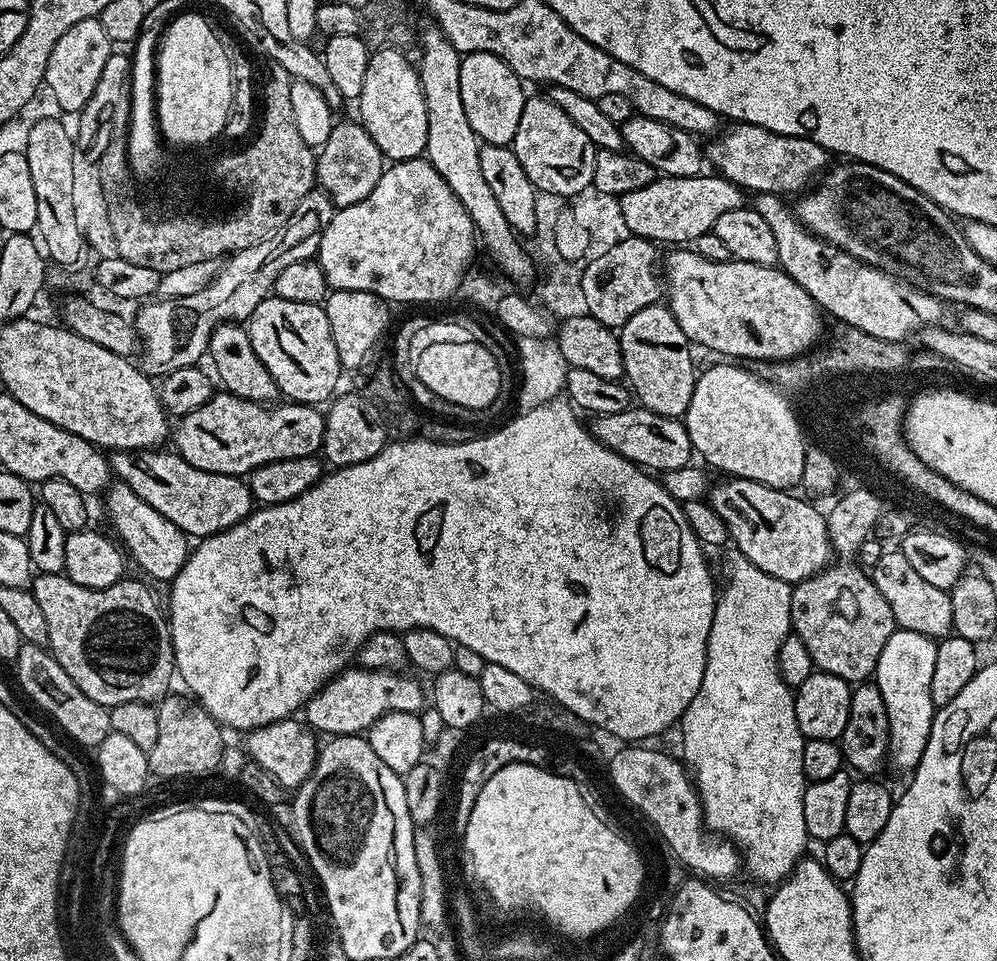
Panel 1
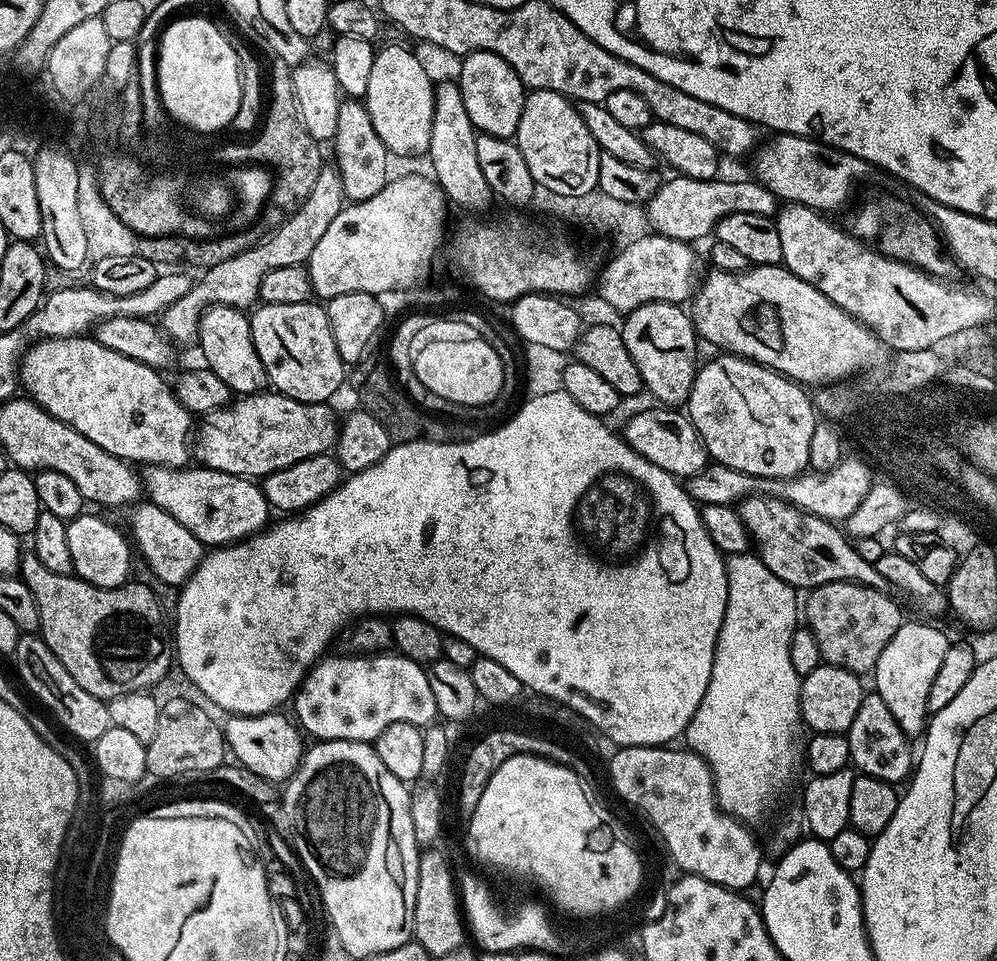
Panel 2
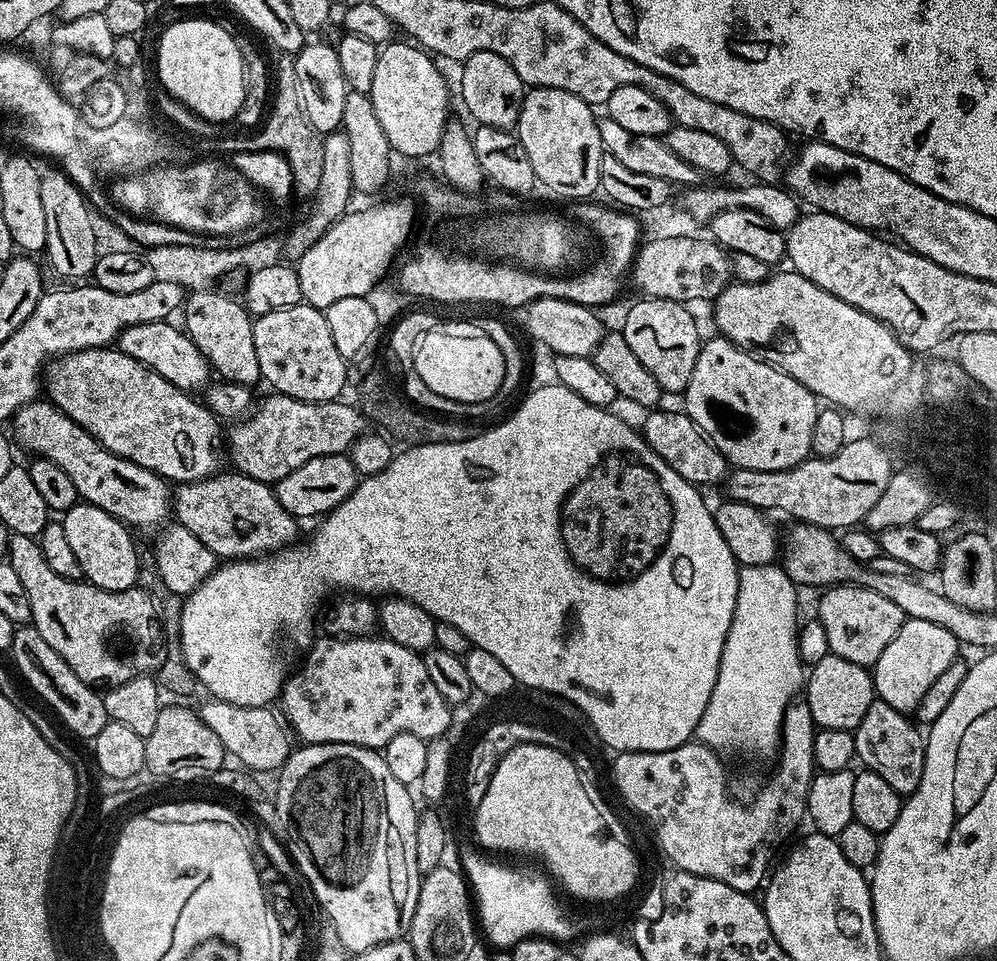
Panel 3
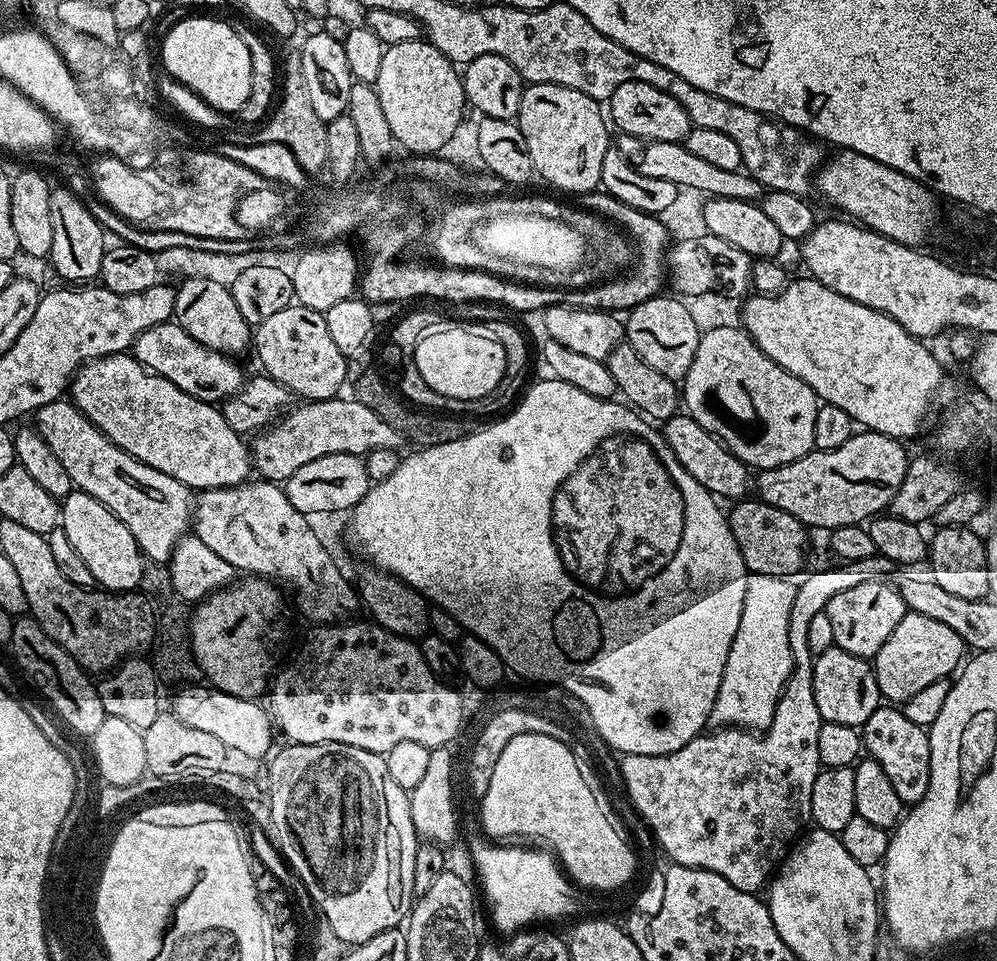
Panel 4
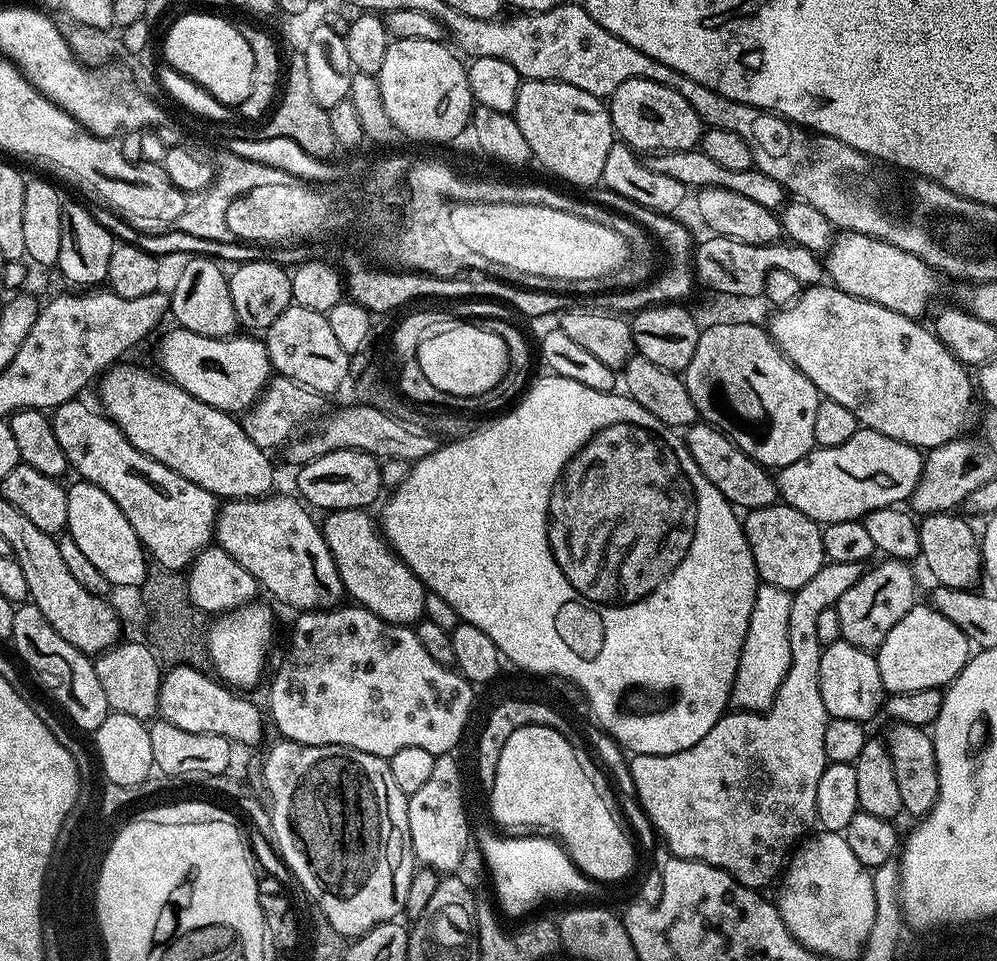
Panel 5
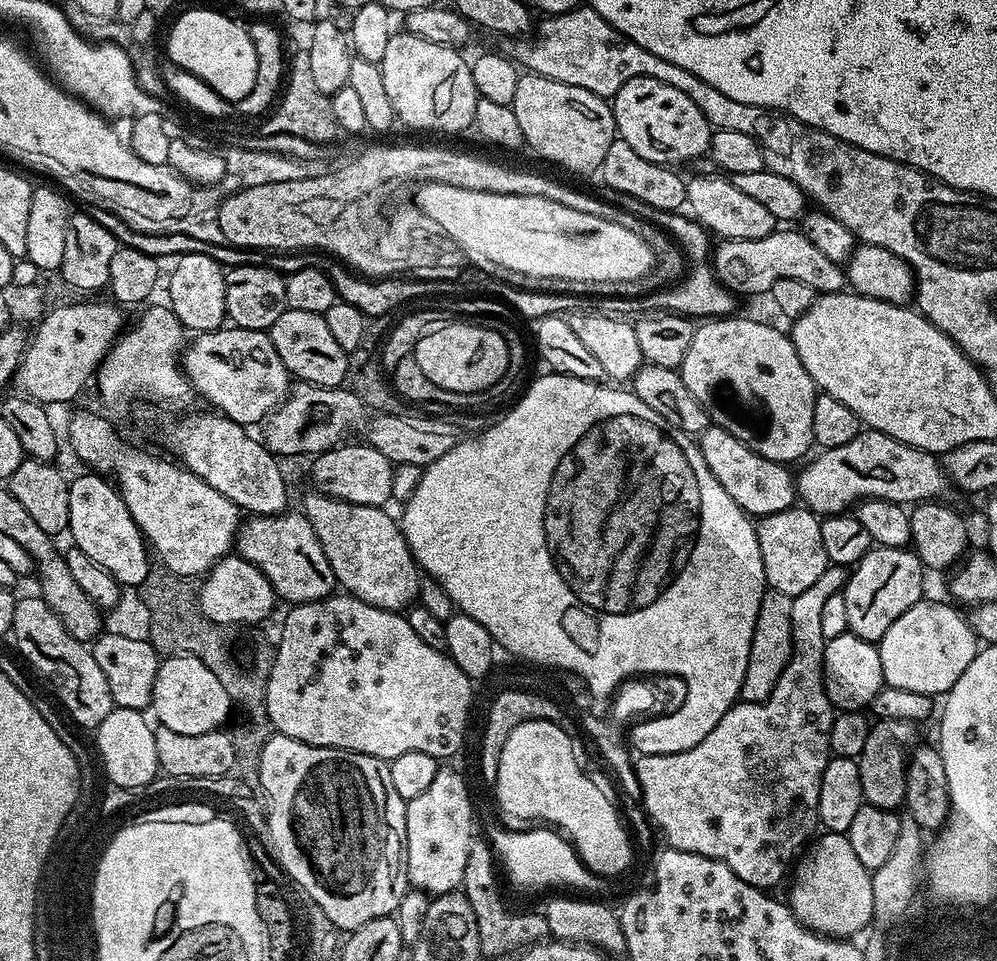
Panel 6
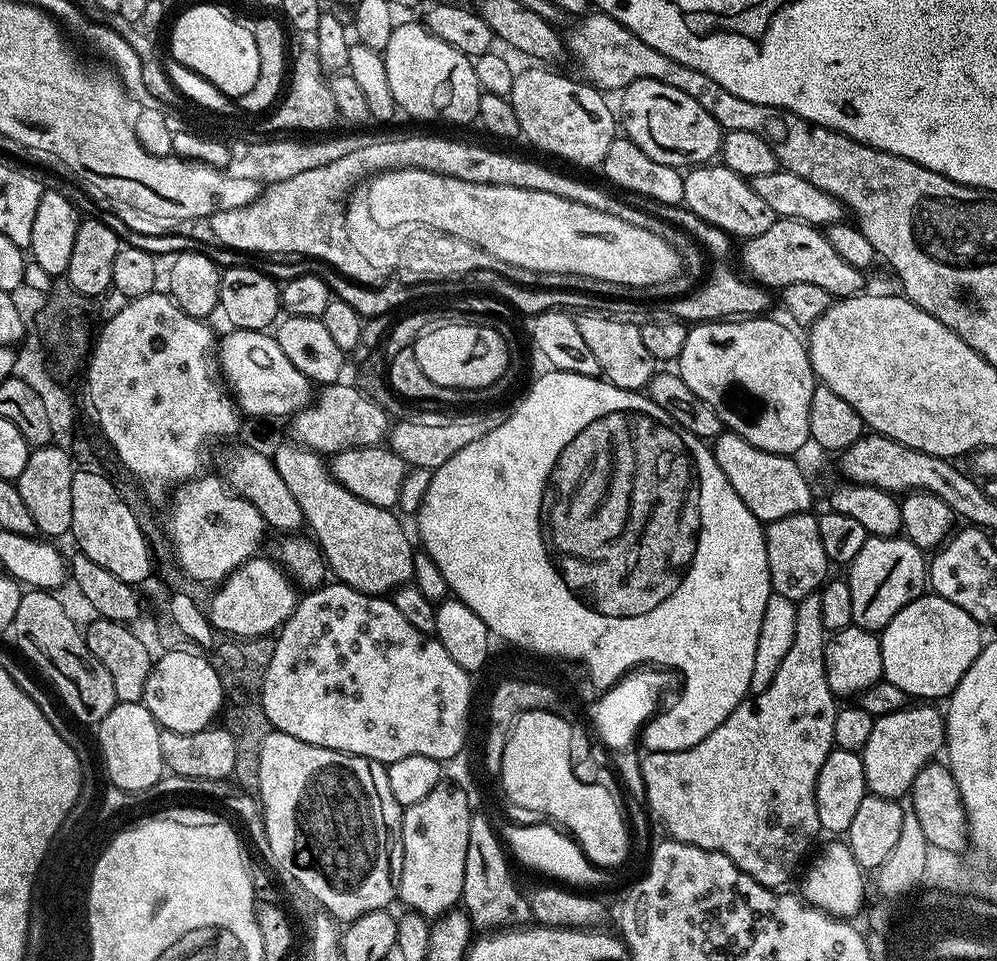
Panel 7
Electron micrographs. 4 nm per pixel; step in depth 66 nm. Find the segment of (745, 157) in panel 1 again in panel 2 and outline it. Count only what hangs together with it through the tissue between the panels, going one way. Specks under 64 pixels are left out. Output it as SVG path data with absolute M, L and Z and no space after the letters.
M776 134L755 149L755 179L765 184L777 201L801 204L815 208L817 212L832 214L852 196L852 187L870 172L870 166L859 156L842 148L831 148L827 142L811 140L805 136Z

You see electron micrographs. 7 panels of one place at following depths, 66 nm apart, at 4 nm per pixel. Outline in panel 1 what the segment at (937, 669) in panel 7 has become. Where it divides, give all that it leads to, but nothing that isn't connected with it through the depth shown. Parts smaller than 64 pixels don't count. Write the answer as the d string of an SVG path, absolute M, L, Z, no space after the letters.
M905 628L893 632L882 646L882 654L876 663L874 682L886 702L886 714L890 722L887 759L896 768L915 770L926 742L930 738L932 719L938 711L930 698L930 682L934 678L934 658L937 641L926 634L914 634Z

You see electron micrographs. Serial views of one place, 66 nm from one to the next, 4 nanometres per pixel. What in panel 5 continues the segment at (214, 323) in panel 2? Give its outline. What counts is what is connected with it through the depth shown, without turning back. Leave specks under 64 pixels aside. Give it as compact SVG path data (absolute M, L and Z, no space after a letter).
M207 258L189 259L188 265L178 277L178 284L170 293L170 316L179 327L206 338L231 336L237 331L234 302L230 302L228 276L217 261Z

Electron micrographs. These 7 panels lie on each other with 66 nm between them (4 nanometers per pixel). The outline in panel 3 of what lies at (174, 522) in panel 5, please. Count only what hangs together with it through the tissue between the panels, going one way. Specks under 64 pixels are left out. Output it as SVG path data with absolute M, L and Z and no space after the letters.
M37 398L29 404L19 405L15 412L11 432L15 443L33 452L33 457L62 466L62 470L66 470L67 476L73 480L83 503L106 510L106 514L121 520L132 530L159 529L169 523L170 484L163 476L111 453L47 399Z

